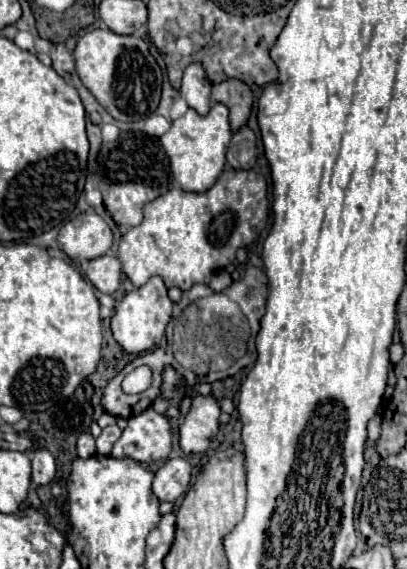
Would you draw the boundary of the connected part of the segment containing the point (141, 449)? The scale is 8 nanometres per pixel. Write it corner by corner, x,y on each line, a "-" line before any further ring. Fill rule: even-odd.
147,408
139,416
129,418
129,426
115,442
113,458
133,458
141,464
165,460
171,452
171,426
169,420

